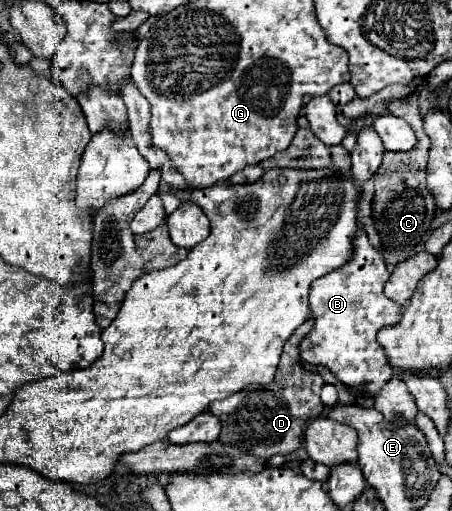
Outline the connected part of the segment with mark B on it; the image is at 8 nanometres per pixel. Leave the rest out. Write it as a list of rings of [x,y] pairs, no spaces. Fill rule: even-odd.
[[[359,226],[353,236],[351,258],[341,268],[335,268],[333,272],[317,278],[311,284],[309,318],[313,318],[315,324],[313,324],[311,332],[299,344],[301,360],[307,364],[313,364],[313,366],[319,366],[319,364],[327,366],[331,370],[331,374],[335,374],[337,380],[349,388],[355,388],[355,390],[361,390],[367,394],[379,394],[381,388],[391,380],[393,370],[389,370],[389,366],[385,364],[385,352],[381,352],[381,346],[377,344],[377,332],[385,326],[397,326],[403,316],[403,308],[383,294],[383,286],[389,280],[389,276],[391,274],[387,270],[383,256],[369,244],[367,232]]]

